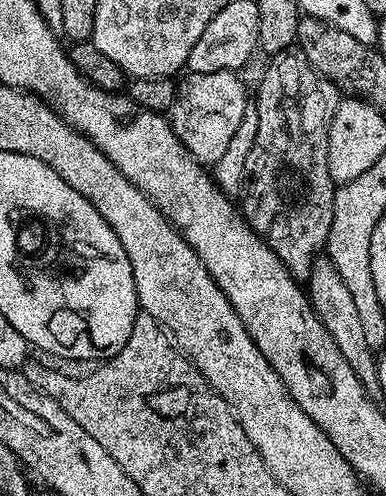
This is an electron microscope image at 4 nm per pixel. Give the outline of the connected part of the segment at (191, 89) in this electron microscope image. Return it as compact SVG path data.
M188 72L185 77L184 81L179 81L172 103L172 129L184 149L197 162L215 166L218 158L222 158L230 147L230 138L234 138L234 130L238 130L242 114L246 114L250 96L236 72Z

